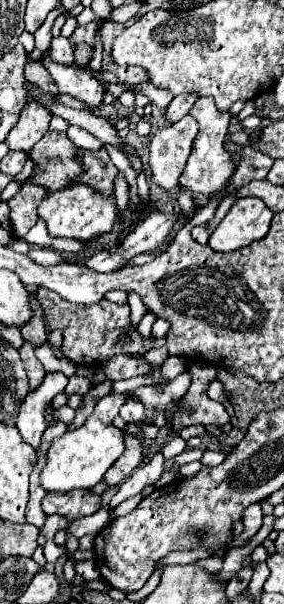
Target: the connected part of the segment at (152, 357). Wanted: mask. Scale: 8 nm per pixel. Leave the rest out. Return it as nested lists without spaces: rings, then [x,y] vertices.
[[[166,345],[161,348],[152,349],[145,353],[144,358],[150,362],[152,366],[152,374],[154,377],[160,377],[161,375],[161,366],[169,356],[168,348]]]

